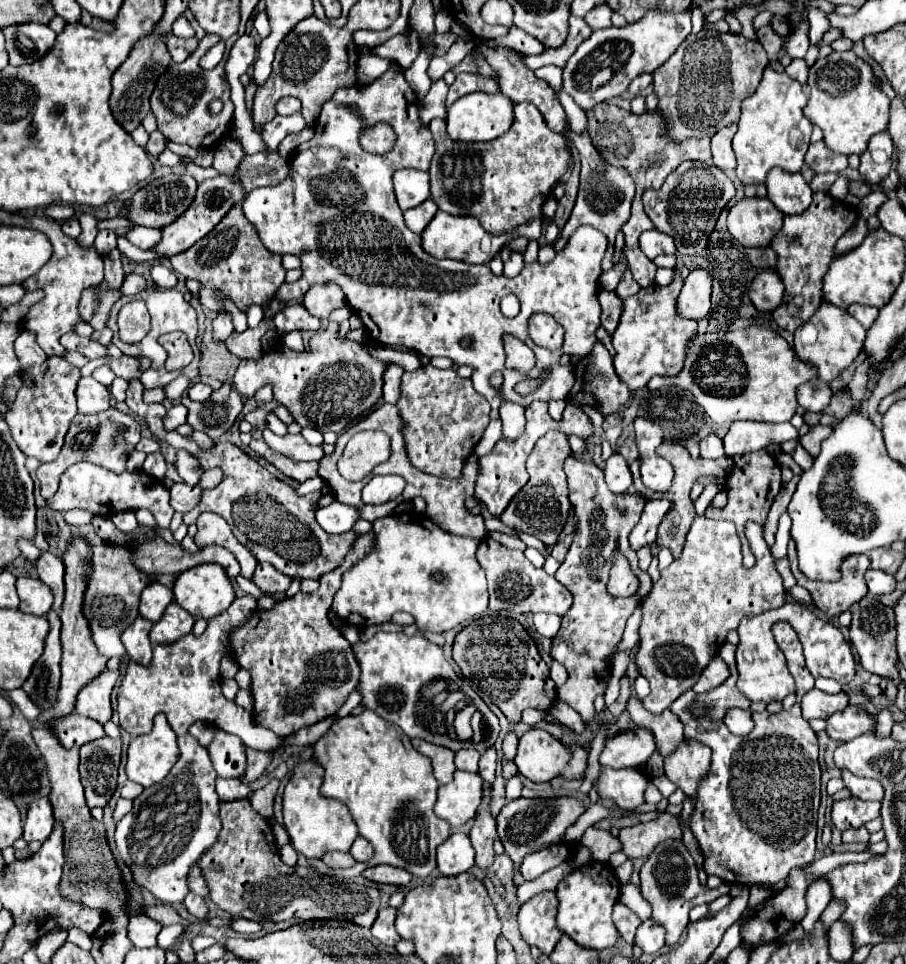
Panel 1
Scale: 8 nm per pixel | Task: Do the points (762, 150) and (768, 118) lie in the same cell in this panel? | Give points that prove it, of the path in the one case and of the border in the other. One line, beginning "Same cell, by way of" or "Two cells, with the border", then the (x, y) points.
Same cell, by way of (756, 127)

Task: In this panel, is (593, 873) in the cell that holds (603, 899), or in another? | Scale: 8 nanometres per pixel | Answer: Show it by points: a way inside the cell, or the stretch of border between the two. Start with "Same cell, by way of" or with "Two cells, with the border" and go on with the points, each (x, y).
Same cell, by way of (602, 891)

